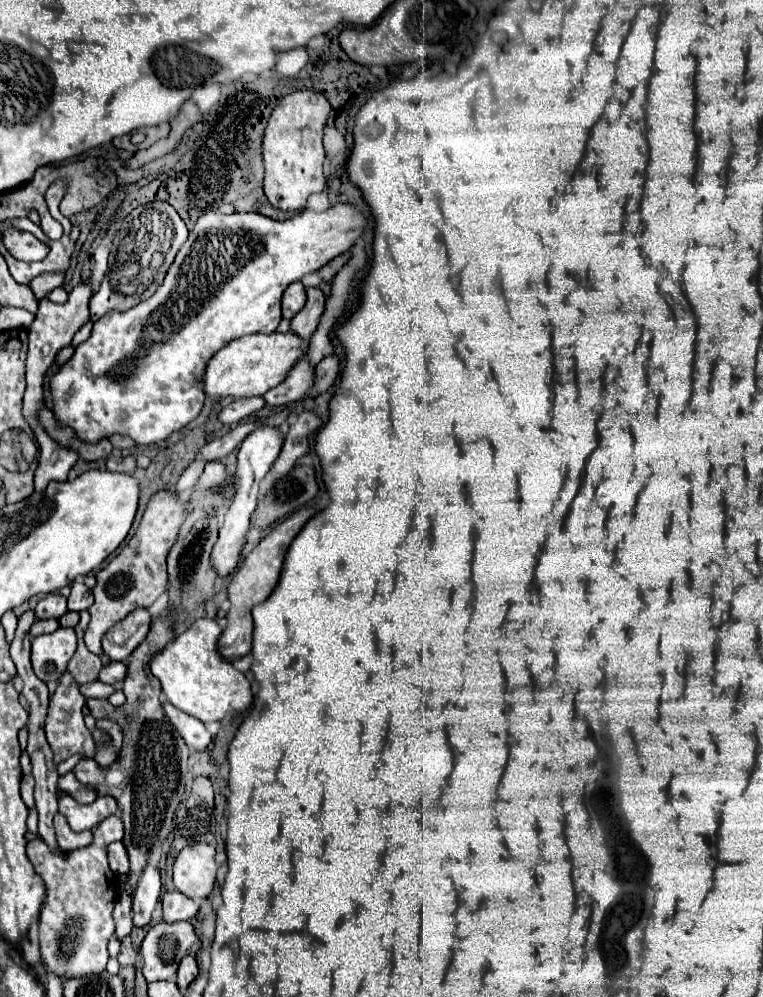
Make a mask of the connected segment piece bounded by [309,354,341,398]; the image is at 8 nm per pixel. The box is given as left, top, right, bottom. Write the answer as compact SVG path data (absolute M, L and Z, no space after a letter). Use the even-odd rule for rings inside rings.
M335 354L323 358L323 360L319 362L319 366L315 368L315 374L317 374L317 384L315 384L315 388L311 390L309 398L315 398L317 394L325 392L329 386L335 384L337 376L341 374L341 358L335 356Z

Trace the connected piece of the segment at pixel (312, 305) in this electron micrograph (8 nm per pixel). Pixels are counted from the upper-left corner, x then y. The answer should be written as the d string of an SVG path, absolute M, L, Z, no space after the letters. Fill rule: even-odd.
M307 288L307 304L305 308L291 320L291 330L303 340L309 340L319 326L319 320L325 312L325 294L319 288Z

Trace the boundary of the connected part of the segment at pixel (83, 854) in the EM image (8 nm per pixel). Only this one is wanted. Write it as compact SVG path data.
M109 816L95 828L93 842L85 848L55 852L41 838L27 844L27 856L47 884L47 900L39 922L41 960L47 972L61 980L101 974L107 966L107 944L115 928L111 912L119 892L119 878L107 862L107 848L109 844L123 840L123 834L121 820Z

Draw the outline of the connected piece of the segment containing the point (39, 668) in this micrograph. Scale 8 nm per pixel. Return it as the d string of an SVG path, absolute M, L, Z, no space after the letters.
M59 628L55 634L43 634L33 638L31 662L35 674L45 682L59 680L67 670L67 662L73 658L75 648L77 636L71 628Z

